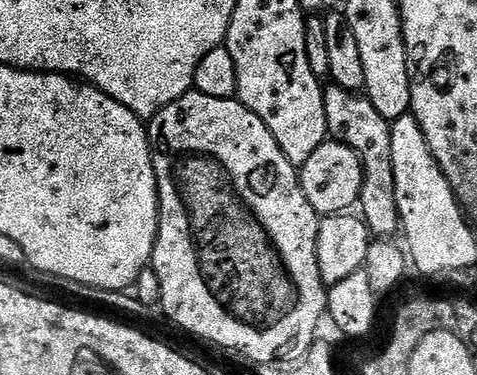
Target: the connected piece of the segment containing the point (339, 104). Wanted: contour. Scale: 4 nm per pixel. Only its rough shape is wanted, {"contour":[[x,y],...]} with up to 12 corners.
{"contour":[[331,84],[328,135],[363,165],[357,203],[376,239],[400,233],[391,123]]}

